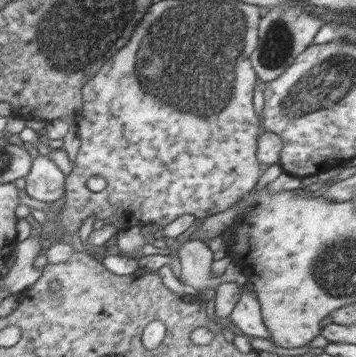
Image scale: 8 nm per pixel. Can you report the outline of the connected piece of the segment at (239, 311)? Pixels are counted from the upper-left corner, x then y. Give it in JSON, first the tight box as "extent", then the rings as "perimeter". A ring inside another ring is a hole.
{"extent":[228,286,269,338],"perimeter":[[[240,286],[239,299],[235,302],[228,320],[233,322],[239,333],[254,338],[269,338],[269,332],[261,315],[261,304],[257,297]]]}

